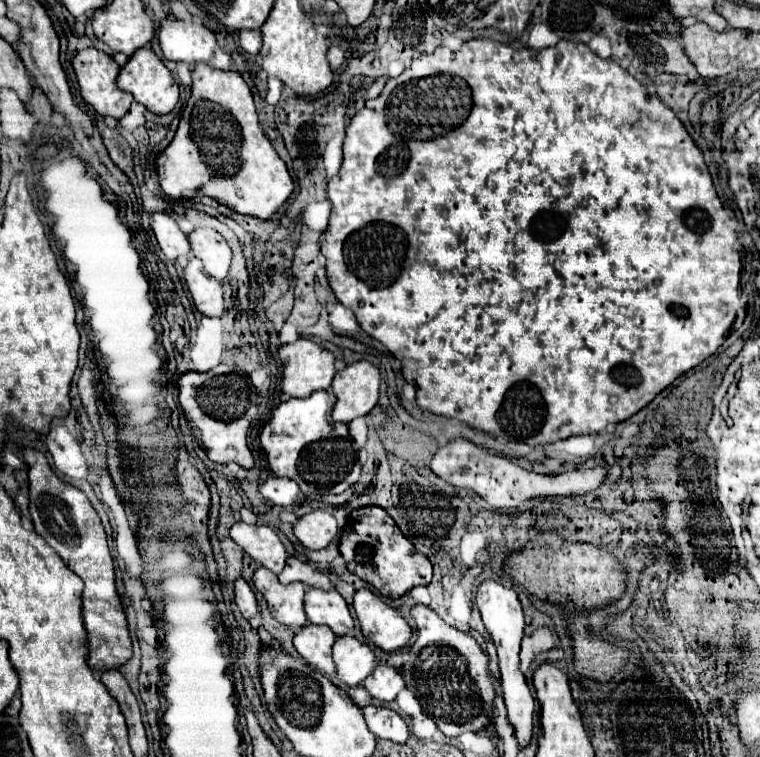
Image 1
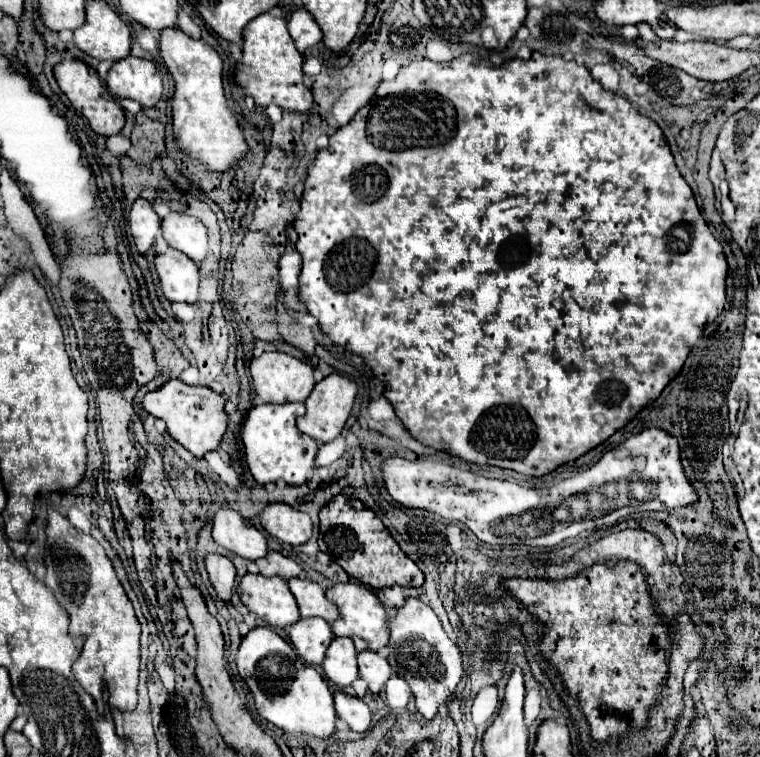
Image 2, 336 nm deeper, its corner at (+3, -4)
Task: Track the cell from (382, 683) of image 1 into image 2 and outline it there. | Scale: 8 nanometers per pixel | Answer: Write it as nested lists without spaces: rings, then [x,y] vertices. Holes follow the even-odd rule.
[[[368,650],[358,654],[358,670],[360,670],[360,676],[368,682],[370,692],[374,692],[374,694],[378,694],[384,688],[386,680],[390,678],[390,672],[392,672],[386,658],[382,658],[376,652],[368,652]]]

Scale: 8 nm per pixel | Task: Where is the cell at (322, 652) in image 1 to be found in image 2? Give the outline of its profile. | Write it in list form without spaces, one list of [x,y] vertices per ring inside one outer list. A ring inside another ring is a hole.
[[[300,618],[290,626],[290,640],[306,664],[322,664],[334,638],[330,624],[322,618]]]

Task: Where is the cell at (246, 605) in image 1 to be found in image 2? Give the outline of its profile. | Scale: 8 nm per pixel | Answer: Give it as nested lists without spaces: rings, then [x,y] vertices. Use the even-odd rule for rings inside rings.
[[[208,554],[208,556],[204,558],[204,566],[206,566],[208,578],[210,578],[214,590],[218,592],[218,596],[220,596],[224,602],[228,602],[230,596],[232,596],[234,580],[236,580],[236,568],[234,568],[234,564],[232,564],[226,556]]]

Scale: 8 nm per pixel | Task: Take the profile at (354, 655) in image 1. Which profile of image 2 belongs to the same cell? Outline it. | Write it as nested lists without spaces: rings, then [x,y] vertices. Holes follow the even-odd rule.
[[[334,638],[330,648],[326,650],[324,658],[324,670],[338,688],[350,686],[358,678],[358,666],[356,666],[356,648],[354,642],[348,638]]]

